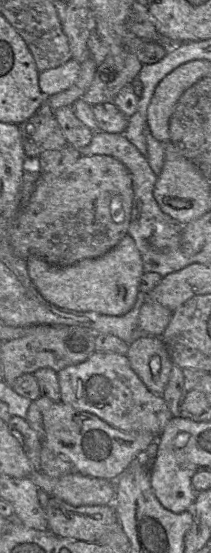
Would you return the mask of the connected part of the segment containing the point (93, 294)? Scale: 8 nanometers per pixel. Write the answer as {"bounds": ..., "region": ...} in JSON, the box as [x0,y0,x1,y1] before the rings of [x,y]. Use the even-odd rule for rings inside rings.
{"bounds":[27,234,144,316],"region":[[[128,234],[116,247],[101,257],[81,260],[69,267],[58,267],[38,257],[27,260],[29,276],[39,293],[51,304],[71,311],[96,312],[119,316],[136,303],[144,274],[140,252]]]}

